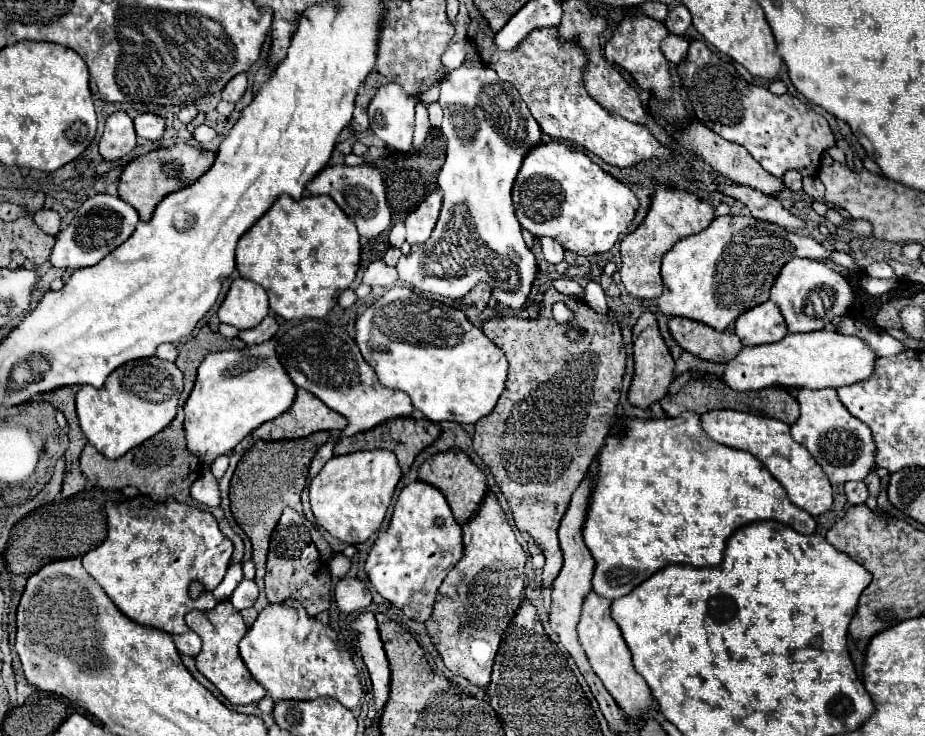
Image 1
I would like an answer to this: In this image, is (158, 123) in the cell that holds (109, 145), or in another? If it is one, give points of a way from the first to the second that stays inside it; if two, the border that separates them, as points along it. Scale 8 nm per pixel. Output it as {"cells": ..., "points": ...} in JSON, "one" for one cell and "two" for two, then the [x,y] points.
{"cells":"two","points":[[133,117],[136,134],[138,140],[140,140],[141,142]]}

